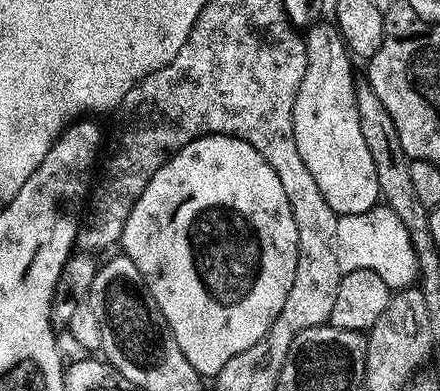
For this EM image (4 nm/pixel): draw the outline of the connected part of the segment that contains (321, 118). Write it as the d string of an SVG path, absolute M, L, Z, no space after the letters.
M335 29L322 31L320 39L317 42L309 41L307 48L306 76L300 85L292 113L298 156L302 156L302 164L306 164L322 196L326 196L326 204L334 208L337 216L361 214L377 205L382 195L374 160L359 128L353 59Z

